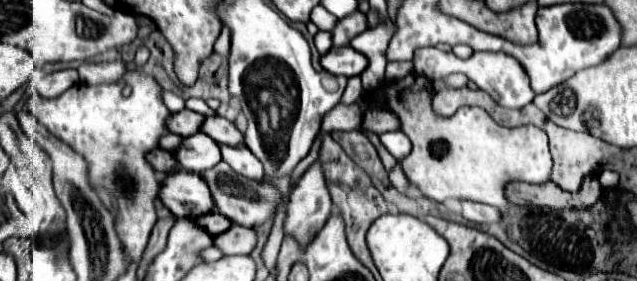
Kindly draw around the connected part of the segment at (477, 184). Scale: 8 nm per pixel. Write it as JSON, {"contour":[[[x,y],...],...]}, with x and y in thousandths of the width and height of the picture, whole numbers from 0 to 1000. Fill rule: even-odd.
{"contour":[[[653,256],[631,285],[603,299],[606,377],[625,406],[631,470],[647,505],[647,541],[628,569],[631,605],[659,683],[684,719],[703,705],[769,726],[785,754],[801,740],[794,719],[794,655],[863,648],[867,562],[857,477],[841,448],[791,456],[779,441],[763,391],[725,377],[713,413],[691,420],[675,384],[675,285]]]}

